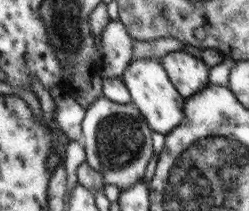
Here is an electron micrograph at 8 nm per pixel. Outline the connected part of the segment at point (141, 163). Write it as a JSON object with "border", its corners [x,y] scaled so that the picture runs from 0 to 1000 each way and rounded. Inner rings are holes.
{"border":[[[418,450],[341,521],[329,569],[341,768],[406,820],[418,877],[466,877],[474,896],[522,896],[570,858],[586,787],[610,744],[610,621],[562,521],[530,488],[482,493]]]}

